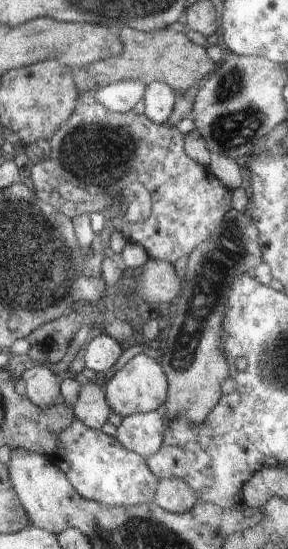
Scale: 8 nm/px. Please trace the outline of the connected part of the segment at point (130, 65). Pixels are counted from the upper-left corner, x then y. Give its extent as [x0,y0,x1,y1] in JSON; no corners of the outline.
[84,27,214,95]

